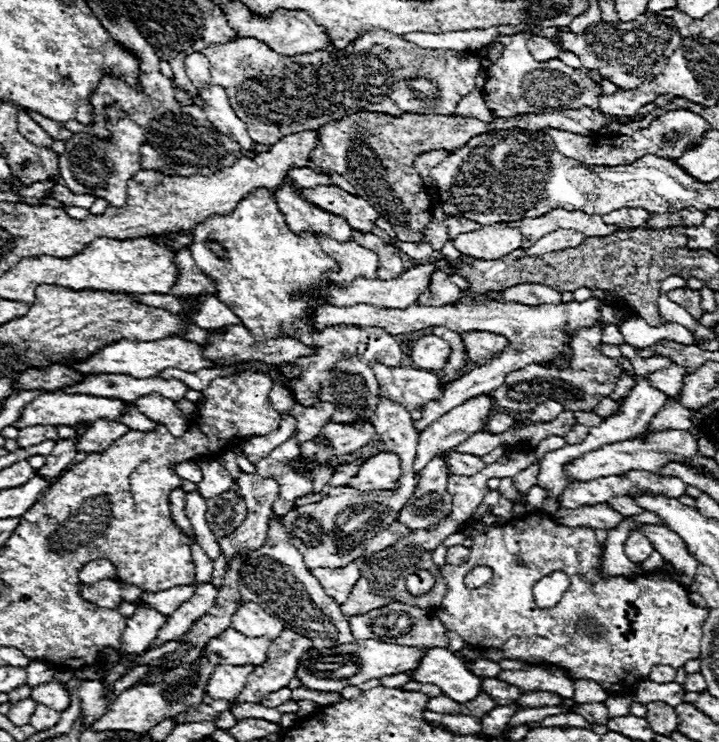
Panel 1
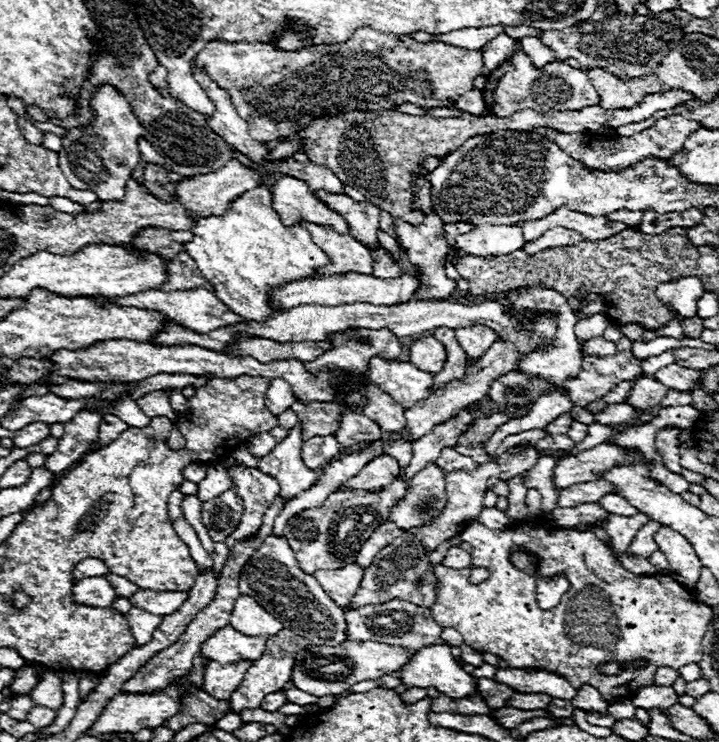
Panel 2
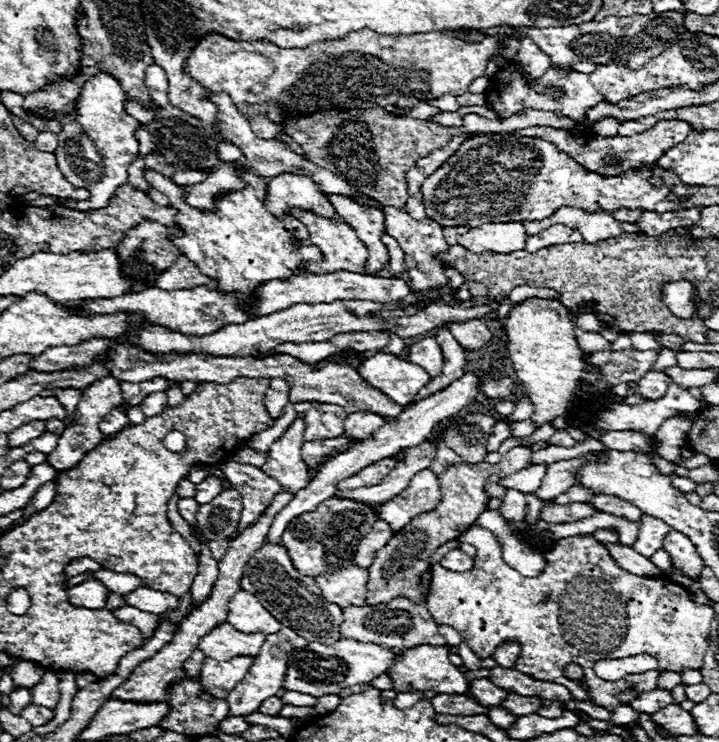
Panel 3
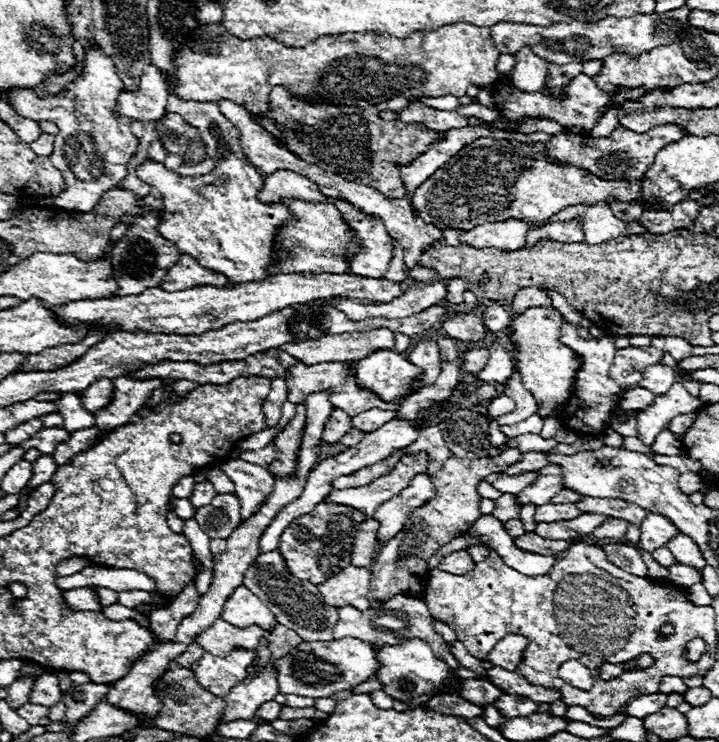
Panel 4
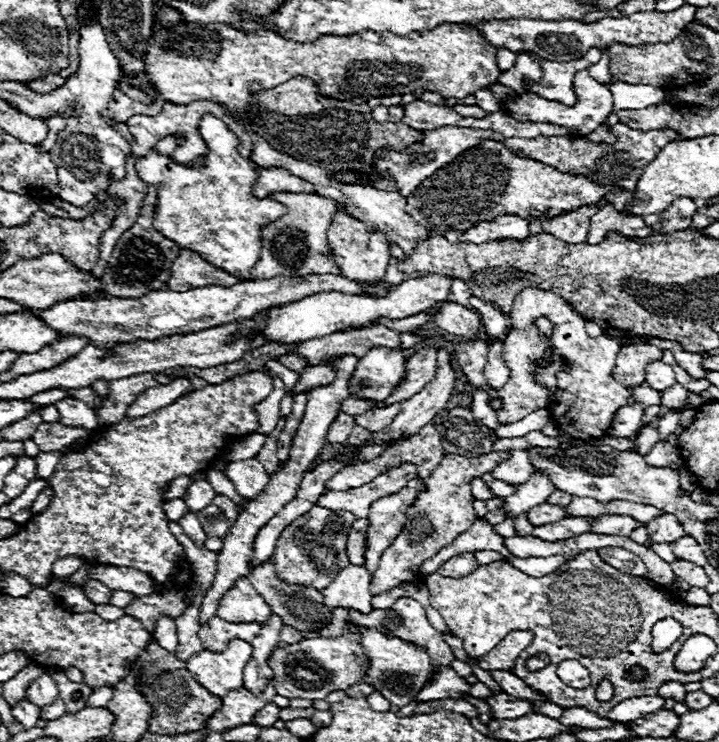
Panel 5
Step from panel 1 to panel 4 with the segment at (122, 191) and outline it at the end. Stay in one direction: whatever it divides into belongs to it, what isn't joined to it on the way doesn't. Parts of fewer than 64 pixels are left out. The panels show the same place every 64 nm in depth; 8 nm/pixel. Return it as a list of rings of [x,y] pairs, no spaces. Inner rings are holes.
[[[90,48],[86,52],[86,70],[80,76],[78,82],[68,84],[68,92],[54,96],[54,98],[46,98],[40,100],[34,96],[32,90],[18,90],[12,88],[12,106],[18,110],[20,116],[24,118],[32,118],[32,120],[52,120],[58,124],[60,132],[56,134],[56,142],[54,142],[54,152],[52,152],[52,164],[62,172],[64,182],[66,182],[66,192],[60,196],[47,196],[42,199],[43,206],[64,208],[64,210],[76,210],[76,212],[90,212],[94,210],[94,206],[100,202],[102,194],[112,190],[114,186],[118,186],[124,178],[126,178],[126,166],[128,160],[136,154],[136,146],[138,140],[134,138],[134,134],[130,132],[130,118],[120,116],[116,110],[116,100],[118,94],[124,90],[122,80],[118,78],[112,60],[102,54],[100,50]]]

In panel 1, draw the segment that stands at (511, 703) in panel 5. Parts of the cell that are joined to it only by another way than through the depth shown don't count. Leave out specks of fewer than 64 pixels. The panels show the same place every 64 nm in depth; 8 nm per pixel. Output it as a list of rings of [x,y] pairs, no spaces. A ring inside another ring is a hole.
[[[526,692],[524,698],[516,700],[522,706],[528,708],[540,708],[540,706],[558,706],[562,702],[562,696],[556,692]]]

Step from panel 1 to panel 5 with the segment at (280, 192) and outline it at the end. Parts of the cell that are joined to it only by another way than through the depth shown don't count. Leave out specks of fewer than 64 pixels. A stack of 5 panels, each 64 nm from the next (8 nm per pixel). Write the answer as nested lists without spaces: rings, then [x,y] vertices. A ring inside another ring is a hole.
[[[258,168],[258,182],[252,190],[256,198],[268,198],[274,192],[292,192],[292,194],[316,194],[314,184],[290,174],[284,168]]]

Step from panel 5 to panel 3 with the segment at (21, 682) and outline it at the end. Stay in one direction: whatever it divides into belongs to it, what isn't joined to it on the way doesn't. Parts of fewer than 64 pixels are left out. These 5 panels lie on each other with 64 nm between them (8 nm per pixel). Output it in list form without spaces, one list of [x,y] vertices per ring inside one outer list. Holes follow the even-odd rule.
[[[14,688],[14,692],[10,694],[10,712],[20,716],[20,712],[32,704],[32,698],[30,698],[30,690],[26,688]]]

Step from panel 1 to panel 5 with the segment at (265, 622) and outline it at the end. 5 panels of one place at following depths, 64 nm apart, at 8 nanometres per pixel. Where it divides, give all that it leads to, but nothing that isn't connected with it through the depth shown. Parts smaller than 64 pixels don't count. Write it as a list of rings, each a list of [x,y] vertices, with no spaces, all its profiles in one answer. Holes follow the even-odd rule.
[[[240,578],[232,590],[228,590],[228,596],[222,598],[218,612],[222,620],[226,622],[258,622],[264,624],[270,618],[268,604],[260,598],[260,594],[250,586],[246,578]]]

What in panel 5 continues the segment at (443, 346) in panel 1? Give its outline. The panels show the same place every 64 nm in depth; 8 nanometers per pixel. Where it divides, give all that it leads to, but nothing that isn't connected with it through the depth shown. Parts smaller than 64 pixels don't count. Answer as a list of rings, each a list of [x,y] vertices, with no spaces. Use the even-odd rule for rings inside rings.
[[[434,346],[416,350],[408,358],[408,374],[406,374],[404,382],[398,386],[396,394],[392,394],[392,398],[386,398],[382,404],[388,406],[394,402],[408,400],[410,396],[418,394],[428,382],[432,382],[432,378],[436,376],[436,354],[438,354],[438,350]]]

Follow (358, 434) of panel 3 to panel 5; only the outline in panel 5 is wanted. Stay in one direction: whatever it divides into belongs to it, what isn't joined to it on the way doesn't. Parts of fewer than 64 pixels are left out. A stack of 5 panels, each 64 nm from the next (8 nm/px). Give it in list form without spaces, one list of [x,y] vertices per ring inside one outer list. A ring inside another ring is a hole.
[[[392,404],[388,408],[372,408],[372,410],[364,412],[364,414],[354,416],[354,422],[358,426],[370,430],[370,432],[378,432],[384,426],[388,426],[396,418],[398,412],[400,412],[400,404]]]

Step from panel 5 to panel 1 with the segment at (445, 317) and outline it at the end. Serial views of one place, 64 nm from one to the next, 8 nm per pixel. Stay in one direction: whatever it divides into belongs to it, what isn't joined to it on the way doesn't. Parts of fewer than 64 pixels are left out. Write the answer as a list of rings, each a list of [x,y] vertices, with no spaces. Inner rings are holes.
[[[468,332],[462,334],[462,338],[466,346],[466,356],[474,364],[486,364],[508,346],[508,340],[502,334],[494,332]]]

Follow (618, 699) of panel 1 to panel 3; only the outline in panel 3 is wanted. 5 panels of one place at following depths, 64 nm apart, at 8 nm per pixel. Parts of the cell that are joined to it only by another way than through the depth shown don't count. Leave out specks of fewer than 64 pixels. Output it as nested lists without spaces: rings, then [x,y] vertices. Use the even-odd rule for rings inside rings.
[[[621,705],[613,712],[611,712],[610,721],[613,726],[625,725],[638,718],[636,713],[630,705]]]

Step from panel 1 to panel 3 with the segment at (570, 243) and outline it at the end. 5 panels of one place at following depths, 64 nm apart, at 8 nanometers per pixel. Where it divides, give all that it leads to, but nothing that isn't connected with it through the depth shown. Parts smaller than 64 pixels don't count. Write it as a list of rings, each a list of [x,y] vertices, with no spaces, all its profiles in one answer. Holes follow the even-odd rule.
[[[556,224],[556,226],[550,226],[548,230],[542,230],[542,234],[536,234],[534,238],[526,238],[524,250],[536,252],[546,246],[558,246],[558,244],[570,244],[570,242],[584,242],[582,234],[578,230]]]

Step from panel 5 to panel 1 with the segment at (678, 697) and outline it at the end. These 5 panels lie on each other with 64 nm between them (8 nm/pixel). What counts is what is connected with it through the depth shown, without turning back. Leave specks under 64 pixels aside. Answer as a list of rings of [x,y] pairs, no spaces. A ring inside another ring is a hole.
[[[668,664],[652,666],[648,678],[654,680],[654,682],[672,682],[672,680],[676,678],[676,668],[672,668],[672,666],[668,666]]]

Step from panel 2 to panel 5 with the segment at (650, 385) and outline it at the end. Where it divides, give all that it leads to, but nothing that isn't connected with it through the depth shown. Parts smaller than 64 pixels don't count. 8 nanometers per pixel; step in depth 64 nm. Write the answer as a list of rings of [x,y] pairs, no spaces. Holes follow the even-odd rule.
[[[662,360],[660,362],[652,362],[646,366],[646,380],[644,384],[652,386],[654,390],[658,392],[664,392],[666,388],[670,388],[674,384],[674,372],[672,372],[672,366],[664,364]]]

